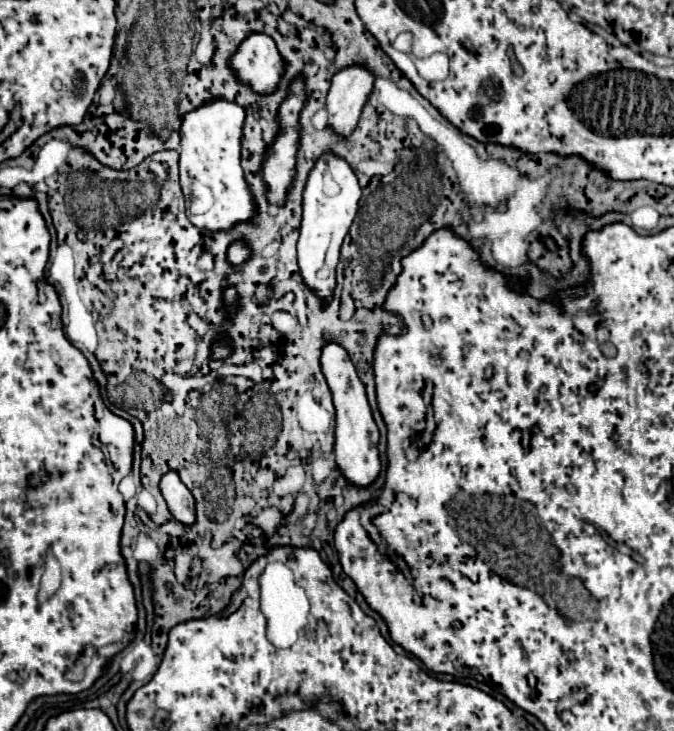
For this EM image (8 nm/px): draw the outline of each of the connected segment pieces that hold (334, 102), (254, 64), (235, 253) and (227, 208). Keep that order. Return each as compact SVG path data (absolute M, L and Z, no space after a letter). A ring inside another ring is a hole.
M349 65L337 71L331 79L331 89L327 93L329 125L341 133L349 135L361 115L373 91L375 75L365 65Z
M251 33L239 45L229 65L255 93L272 93L283 75L283 61L275 41L261 33Z
M235 239L233 243L229 243L227 247L227 263L229 265L241 265L245 261L249 261L253 257L253 251L247 243L247 239Z
M211 99L185 113L181 121L181 189L187 203L187 217L195 227L219 231L235 221L247 221L253 211L253 197L241 169L241 135L245 107L225 99Z

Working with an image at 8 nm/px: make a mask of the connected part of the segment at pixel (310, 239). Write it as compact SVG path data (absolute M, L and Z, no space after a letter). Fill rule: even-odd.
M331 151L321 155L321 159L317 159L317 163L313 165L313 171L309 171L309 179L303 191L303 223L301 223L297 253L299 253L299 269L305 285L313 289L323 301L329 301L333 295L339 247L357 213L359 197L361 197L361 187L353 167L349 167L345 159L333 155Z

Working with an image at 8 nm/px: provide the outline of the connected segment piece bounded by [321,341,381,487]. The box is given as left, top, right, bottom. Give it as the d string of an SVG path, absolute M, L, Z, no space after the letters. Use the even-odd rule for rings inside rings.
M327 341L321 351L321 369L327 379L327 385L333 393L333 405L337 409L337 427L335 427L335 453L337 453L337 467L343 471L349 483L365 487L369 485L381 471L379 461L379 429L373 421L371 407L365 395L365 385L357 377L355 365L351 363L347 351L335 343Z

